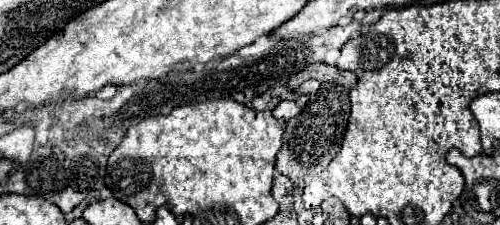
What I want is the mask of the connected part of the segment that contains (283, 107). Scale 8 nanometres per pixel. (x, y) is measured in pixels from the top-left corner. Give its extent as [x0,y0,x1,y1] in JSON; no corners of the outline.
[274,101,300,121]

